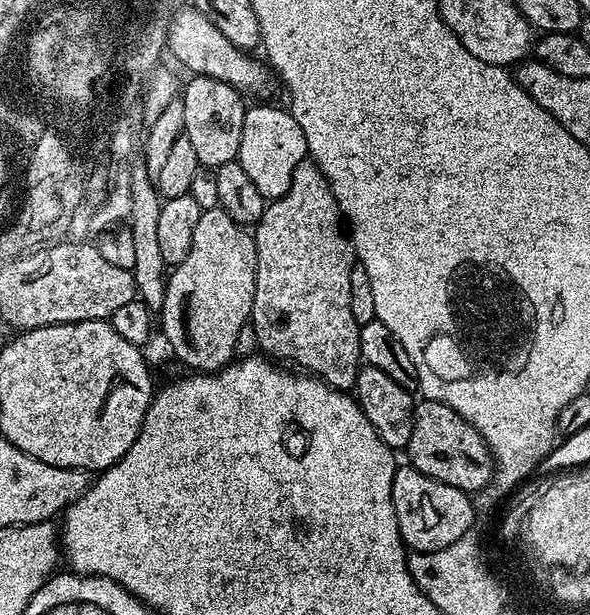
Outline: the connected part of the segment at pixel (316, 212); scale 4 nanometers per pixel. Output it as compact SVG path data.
M313 160L301 162L296 168L296 172L292 172L292 184L288 184L288 192L284 192L284 196L273 199L267 205L262 214L262 219L253 227L252 233L256 244L258 263L256 264L256 296L254 297L254 307L250 313L250 322L255 326L258 350L271 359L293 364L299 371L320 378L328 383L329 386L334 386L338 390L349 391L354 385L358 375L358 367L362 362L360 336L358 335L359 324L356 316L352 316L352 304L350 303L352 300L352 268L356 264L356 255L347 227L344 225L342 209L338 207L336 200L332 196L332 188L328 184L328 180L320 172L320 168Z

